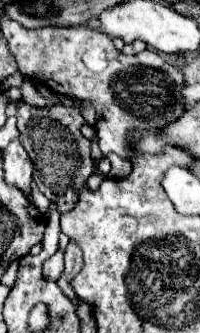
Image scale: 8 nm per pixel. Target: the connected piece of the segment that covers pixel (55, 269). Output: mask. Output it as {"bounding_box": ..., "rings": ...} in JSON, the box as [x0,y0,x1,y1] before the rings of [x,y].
{"bounding_box":[44,249,64,281],"rings":[[[60,249],[56,255],[52,255],[44,263],[44,277],[50,279],[50,281],[56,281],[56,279],[60,279],[62,271],[64,271],[64,251]]]}

